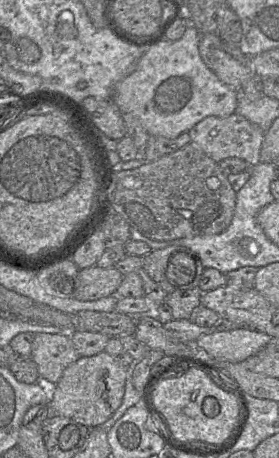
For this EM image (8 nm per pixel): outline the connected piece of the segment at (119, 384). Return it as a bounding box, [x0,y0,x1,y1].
[48,351,130,429]

